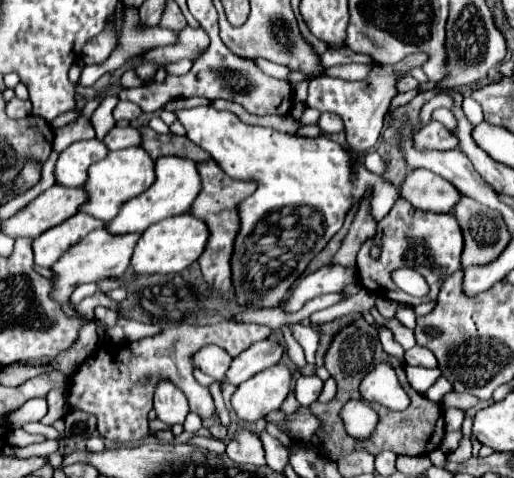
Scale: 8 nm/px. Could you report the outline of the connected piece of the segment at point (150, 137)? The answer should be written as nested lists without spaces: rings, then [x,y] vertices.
[[[137,127],[141,133],[141,147],[153,157],[161,157],[161,155],[179,155],[179,157],[187,157],[191,161],[207,161],[209,153],[199,149],[191,139],[187,137],[179,137],[173,133],[167,135],[159,135],[149,127]]]

